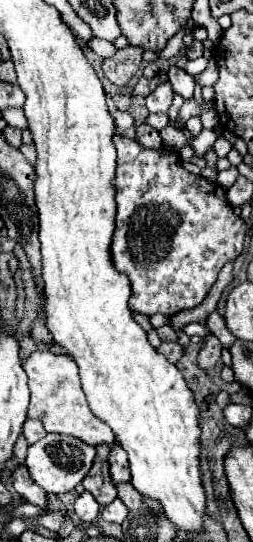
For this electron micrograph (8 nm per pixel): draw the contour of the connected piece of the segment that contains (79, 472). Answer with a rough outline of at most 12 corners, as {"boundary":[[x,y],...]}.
{"boundary":[[48,433],[28,447],[26,467],[46,493],[72,491],[96,449]]}

